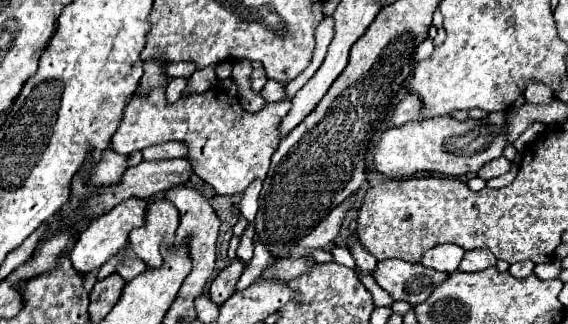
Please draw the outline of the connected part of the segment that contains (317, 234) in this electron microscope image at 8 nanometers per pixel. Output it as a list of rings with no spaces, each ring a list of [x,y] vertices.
[[[350,197],[348,201],[344,201],[342,205],[338,205],[336,209],[332,209],[332,213],[328,213],[308,235],[304,235],[296,245],[306,247],[306,249],[322,249],[326,245],[330,245],[334,241],[334,237],[340,231],[340,225],[344,221],[344,215],[350,211],[354,203],[354,197]]]

